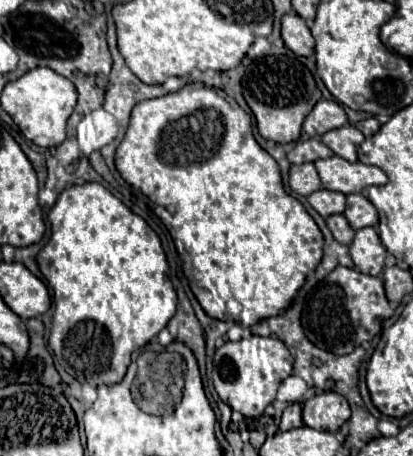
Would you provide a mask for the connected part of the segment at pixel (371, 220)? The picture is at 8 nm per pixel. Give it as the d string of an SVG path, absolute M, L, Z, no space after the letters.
M348 194L346 198L348 202L346 202L344 216L354 230L378 224L378 212L364 194Z

